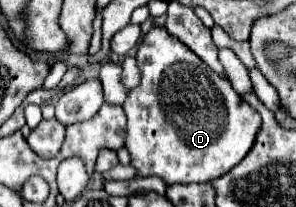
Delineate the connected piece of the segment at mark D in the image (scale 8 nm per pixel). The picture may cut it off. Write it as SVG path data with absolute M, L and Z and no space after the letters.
M154 25L144 35L136 59L142 71L142 79L140 85L130 91L122 107L128 117L126 149L130 151L130 165L136 169L138 177L156 175L164 179L166 185L206 183L210 179L222 177L246 157L256 141L262 119L258 111L240 99L226 77L214 73L180 39L170 35L166 27L158 25Z

